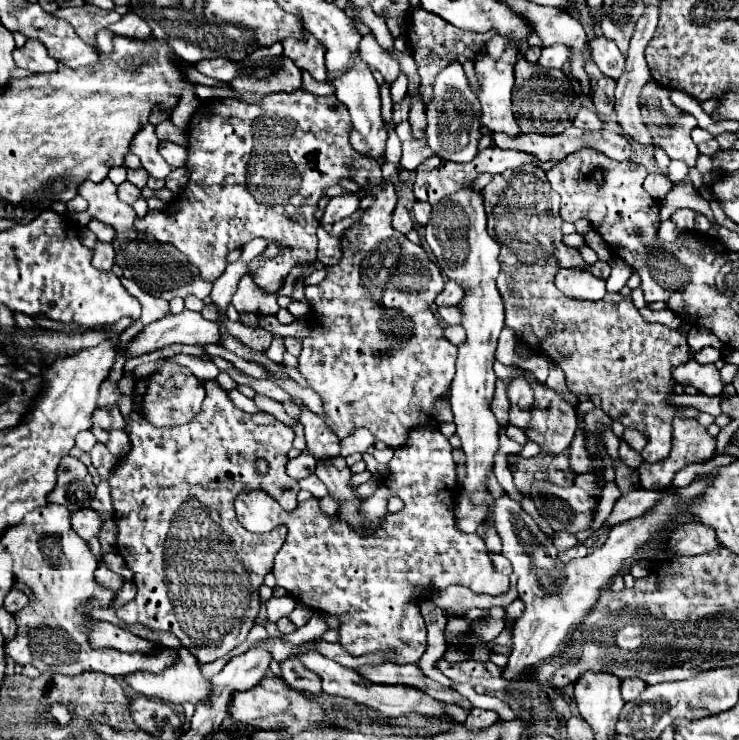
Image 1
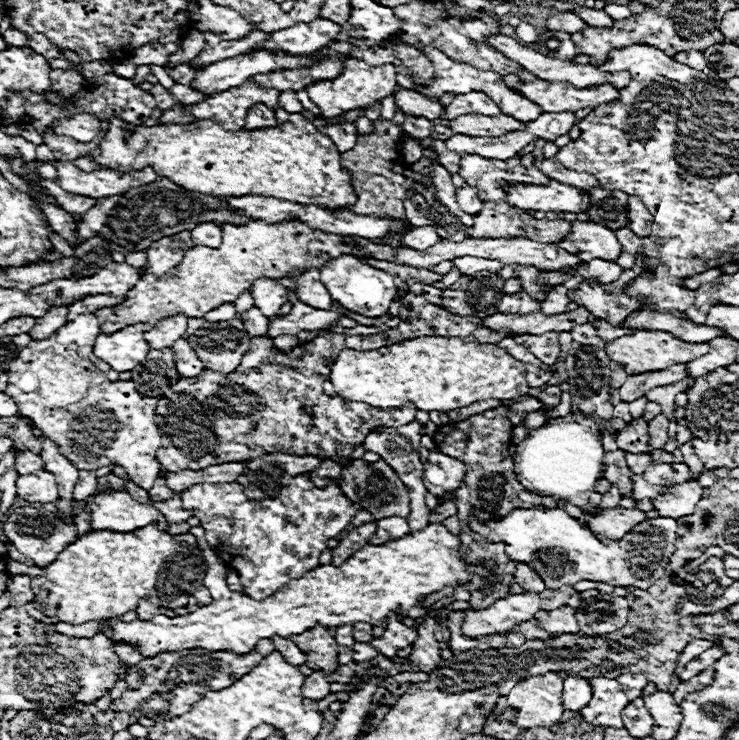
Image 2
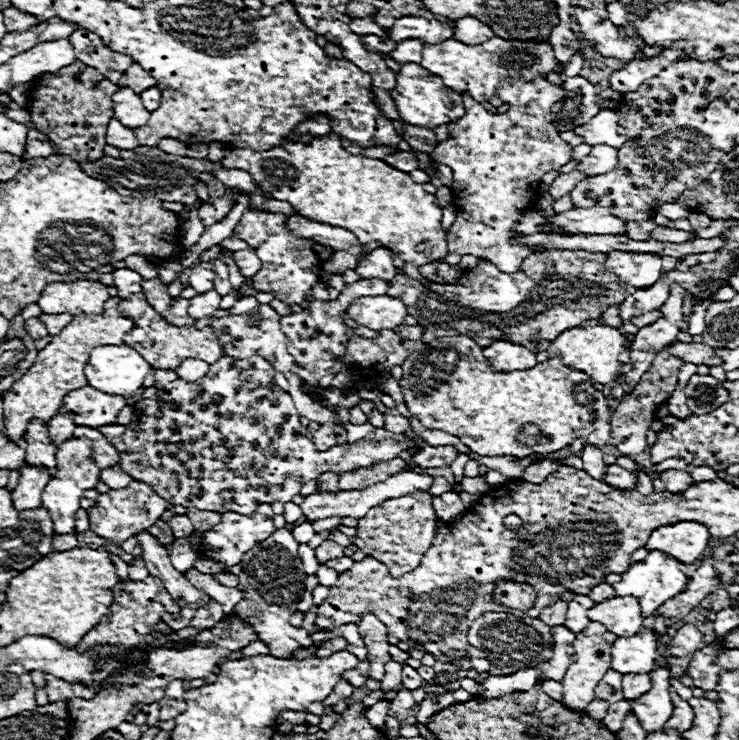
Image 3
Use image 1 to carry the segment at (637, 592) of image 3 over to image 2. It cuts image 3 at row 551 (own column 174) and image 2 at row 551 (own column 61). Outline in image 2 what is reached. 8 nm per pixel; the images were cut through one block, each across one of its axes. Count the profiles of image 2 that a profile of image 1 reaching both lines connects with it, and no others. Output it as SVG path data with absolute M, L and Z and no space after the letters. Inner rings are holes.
M512 510L500 520L478 520L468 518L470 530L482 534L488 542L504 542L506 554L514 562L528 562L544 578L546 588L556 590L564 584L574 584L580 580L608 582L612 586L636 586L648 590L658 578L662 578L670 554L674 552L676 520L656 518L656 534L626 534L612 546L602 544L590 530L582 528L576 518L570 518L564 510Z

